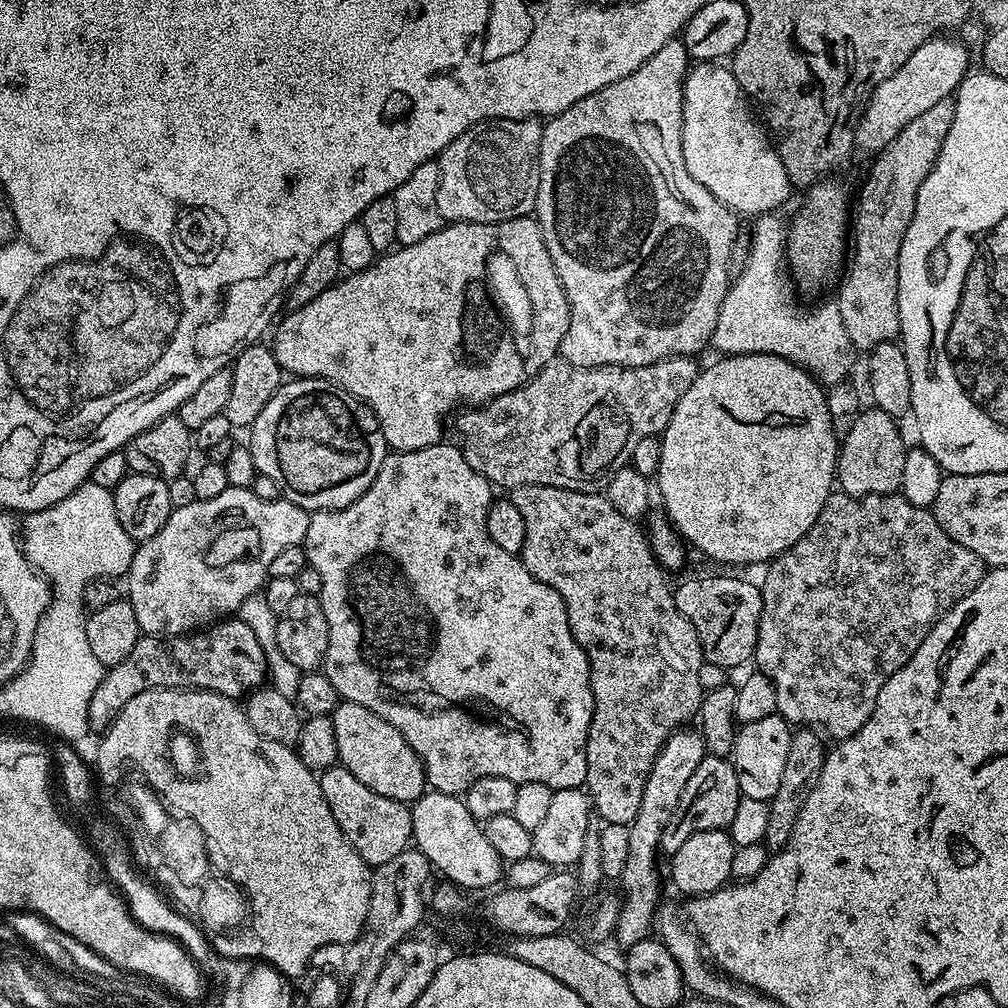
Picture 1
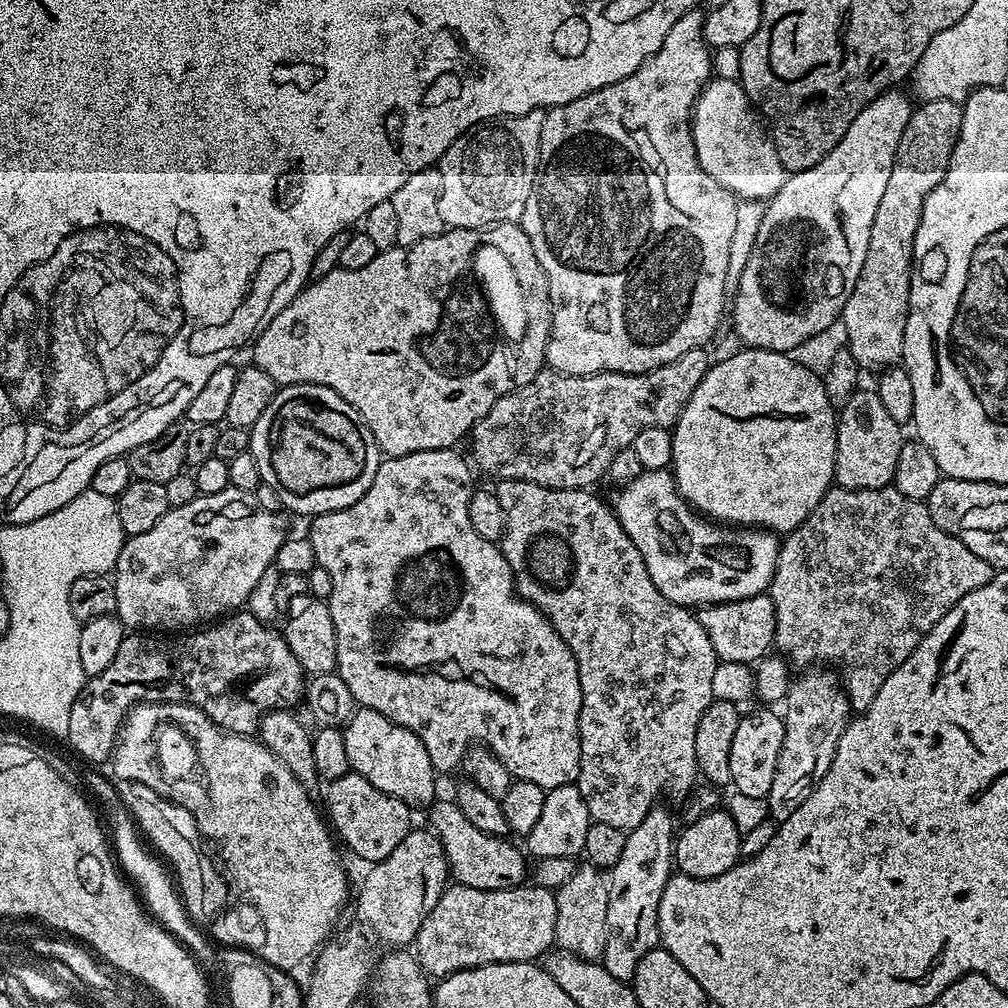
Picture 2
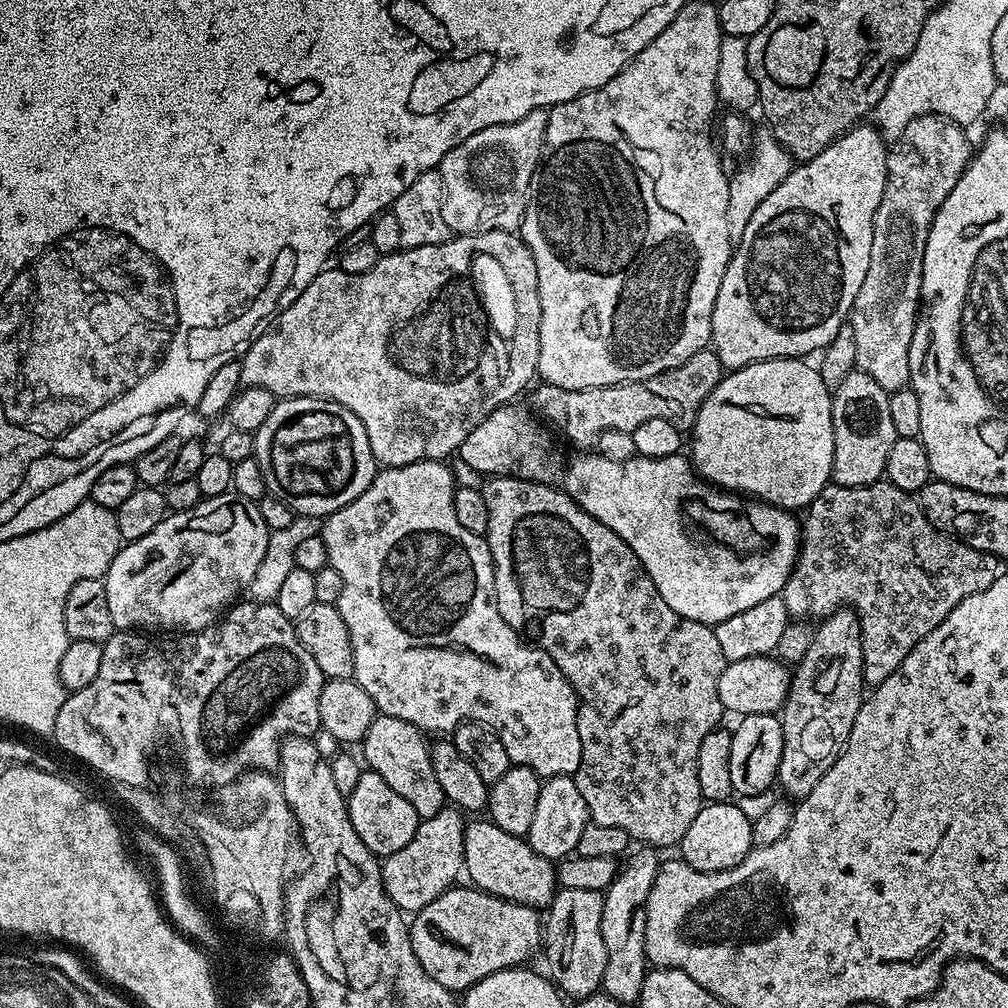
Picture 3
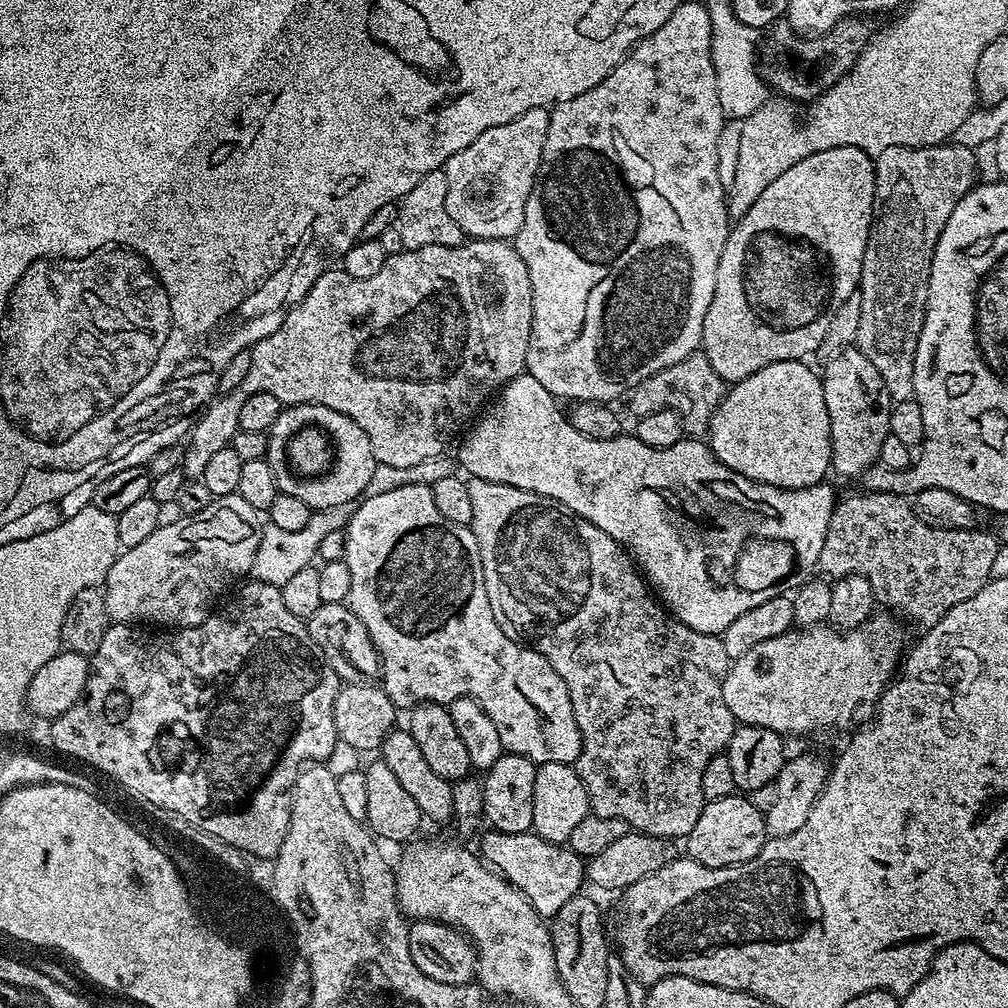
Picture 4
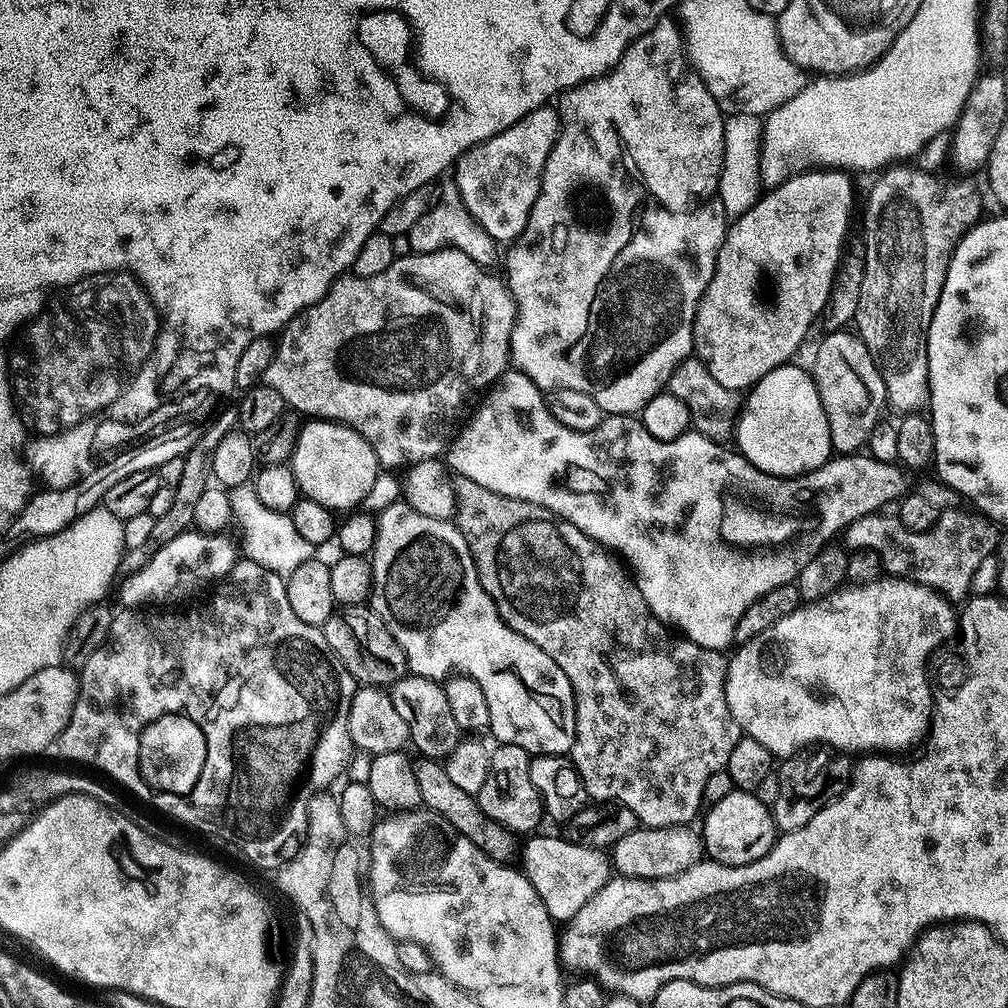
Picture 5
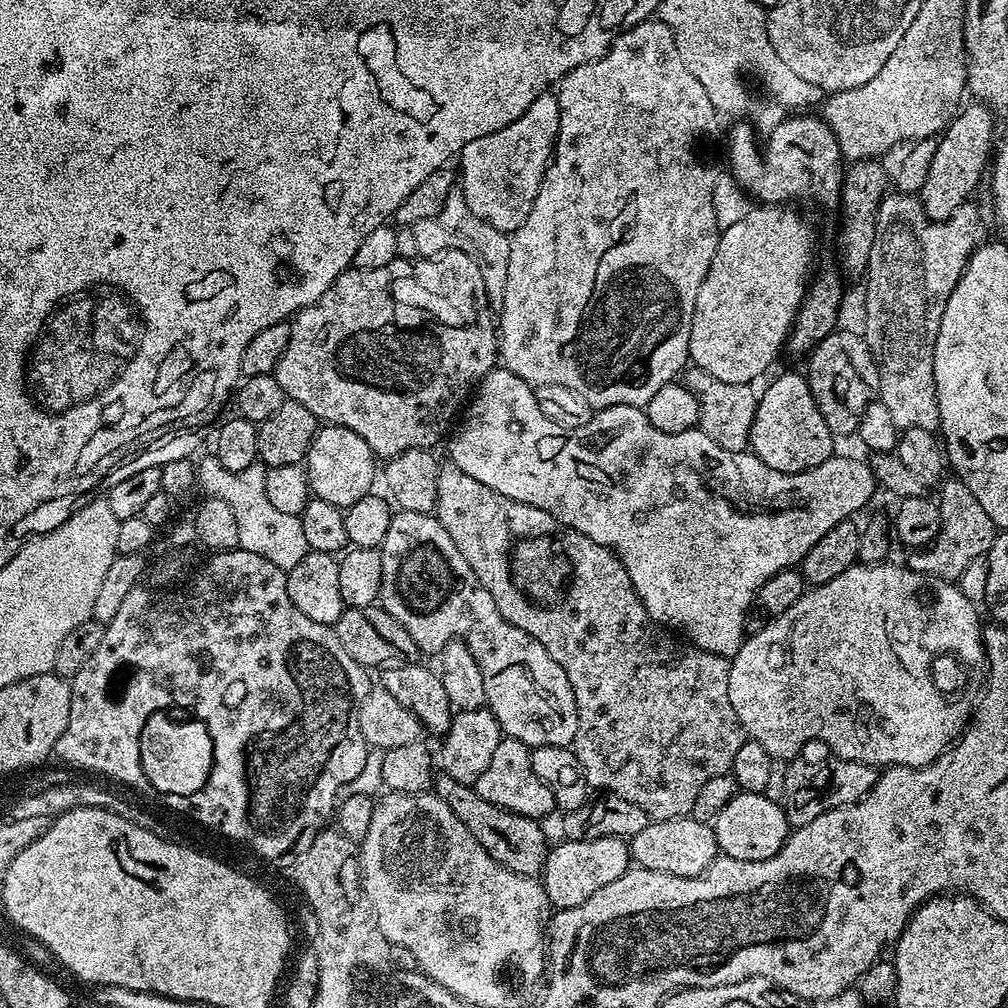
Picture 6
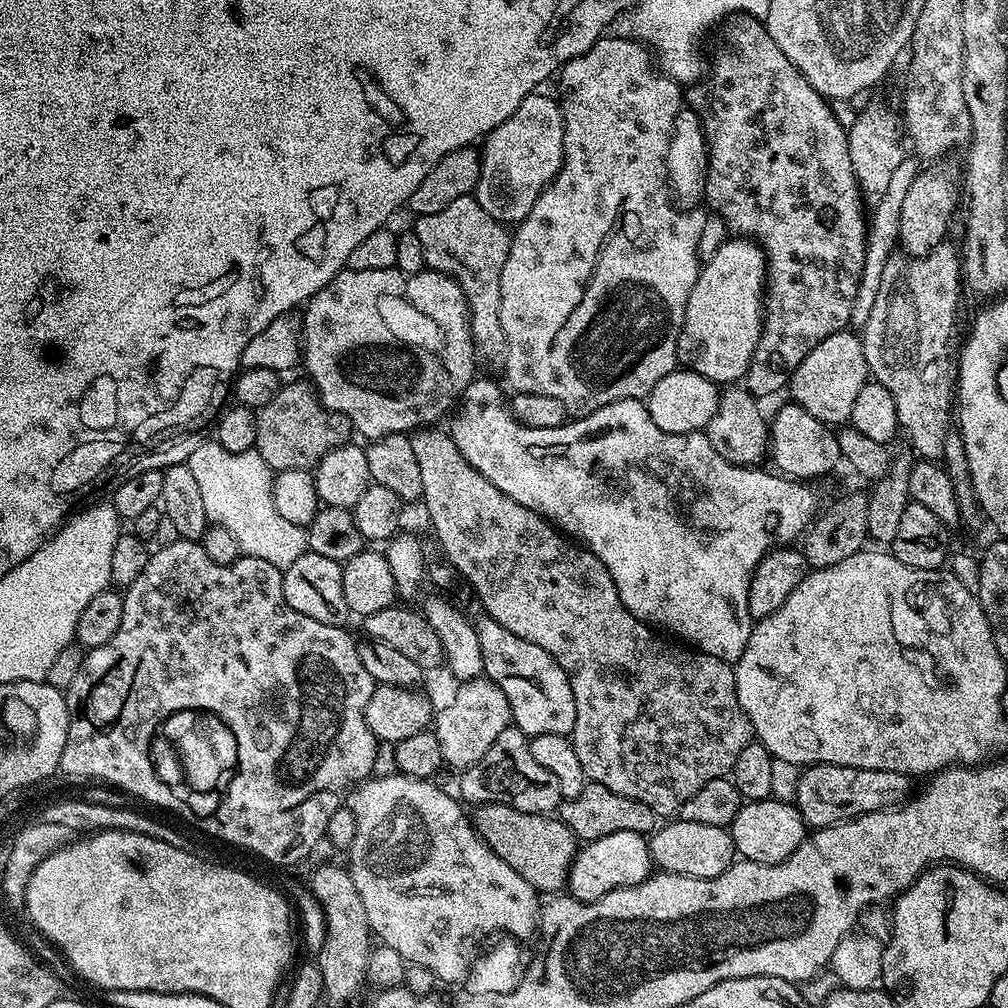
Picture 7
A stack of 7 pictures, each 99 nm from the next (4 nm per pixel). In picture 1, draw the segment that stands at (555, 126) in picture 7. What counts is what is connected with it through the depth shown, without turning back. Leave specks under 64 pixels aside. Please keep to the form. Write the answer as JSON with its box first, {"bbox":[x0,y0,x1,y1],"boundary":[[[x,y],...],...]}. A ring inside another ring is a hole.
{"bbox":[438,120,541,224],"boundary":[[[486,120],[466,130],[438,157],[440,181],[438,182],[438,210],[445,221],[457,224],[497,224],[519,216],[532,216],[538,198],[540,181],[540,129],[541,121]]]}

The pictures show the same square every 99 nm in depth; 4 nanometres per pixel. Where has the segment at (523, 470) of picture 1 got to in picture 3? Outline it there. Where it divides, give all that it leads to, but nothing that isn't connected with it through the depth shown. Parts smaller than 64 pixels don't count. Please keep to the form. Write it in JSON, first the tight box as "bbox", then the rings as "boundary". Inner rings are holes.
{"bbox":[531,347,725,446],"boundary":[[[707,347],[698,350],[698,354],[690,354],[690,358],[682,362],[682,366],[674,366],[662,374],[654,374],[645,380],[631,380],[628,384],[615,384],[609,388],[590,390],[562,390],[558,386],[537,383],[531,389],[531,392],[533,391],[531,407],[549,425],[552,423],[558,431],[564,432],[566,439],[588,446],[595,445],[596,437],[601,436],[605,428],[632,433],[649,418],[666,418],[666,422],[674,422],[676,428],[688,430],[696,421],[702,402],[706,402],[710,390],[718,386],[725,372],[716,353],[711,347]]]}

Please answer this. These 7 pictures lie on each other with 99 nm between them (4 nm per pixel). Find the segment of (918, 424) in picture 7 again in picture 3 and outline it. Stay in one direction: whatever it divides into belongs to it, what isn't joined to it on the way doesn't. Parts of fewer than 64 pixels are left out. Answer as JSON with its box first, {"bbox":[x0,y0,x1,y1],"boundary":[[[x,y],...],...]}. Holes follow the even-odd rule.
{"bbox":[850,116,974,394],"boundary":[[[919,116],[914,122],[910,122],[910,126],[906,126],[906,130],[901,136],[895,137],[891,141],[888,149],[888,177],[886,178],[886,190],[882,194],[882,202],[878,202],[878,210],[874,214],[874,242],[870,246],[870,266],[866,269],[866,279],[862,282],[862,290],[858,290],[858,298],[854,298],[850,323],[854,330],[855,367],[861,372],[870,374],[870,378],[874,378],[874,382],[878,382],[878,386],[882,386],[882,390],[886,390],[890,394],[909,387],[910,384],[910,338],[914,338],[916,317],[922,308],[920,291],[922,290],[922,258],[926,254],[926,238],[930,234],[934,214],[938,214],[942,202],[946,202],[946,194],[950,194],[950,190],[954,190],[954,186],[958,186],[958,178],[962,178],[962,174],[968,169],[968,164],[973,158],[974,144],[972,148],[971,142],[968,141],[968,136],[964,132],[967,131],[961,125],[948,120],[945,116]]]}

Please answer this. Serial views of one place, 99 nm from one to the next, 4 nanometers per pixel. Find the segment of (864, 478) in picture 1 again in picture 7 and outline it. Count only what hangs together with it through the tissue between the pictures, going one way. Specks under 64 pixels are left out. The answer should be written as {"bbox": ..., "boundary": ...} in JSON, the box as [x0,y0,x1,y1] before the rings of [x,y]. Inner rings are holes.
{"bbox":[786,330,869,426],"boundary":[[[845,330],[830,334],[830,338],[808,351],[806,358],[788,377],[786,392],[792,395],[789,396],[791,403],[802,406],[826,426],[844,426],[849,423],[858,394],[869,380],[863,339],[855,331]]]}

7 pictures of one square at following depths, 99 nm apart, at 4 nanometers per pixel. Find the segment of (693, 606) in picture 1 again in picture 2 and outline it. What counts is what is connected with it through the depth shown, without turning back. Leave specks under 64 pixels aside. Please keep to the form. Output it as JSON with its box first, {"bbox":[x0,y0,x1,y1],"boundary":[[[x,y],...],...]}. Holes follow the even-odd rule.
{"bbox":[698,594,776,665],"boundary":[[[767,594],[709,604],[699,609],[698,615],[702,630],[706,630],[706,638],[710,638],[710,646],[714,646],[717,661],[726,664],[755,665],[769,655],[776,639],[774,602]]]}

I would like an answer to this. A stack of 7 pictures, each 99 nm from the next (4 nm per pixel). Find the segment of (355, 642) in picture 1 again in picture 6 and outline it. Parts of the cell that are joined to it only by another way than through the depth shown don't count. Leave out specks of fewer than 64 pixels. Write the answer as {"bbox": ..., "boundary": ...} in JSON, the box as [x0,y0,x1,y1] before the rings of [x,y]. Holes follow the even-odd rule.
{"bbox":[378,511,578,750],"boundary":[[[397,511],[378,551],[382,558],[379,607],[385,608],[403,626],[406,634],[414,638],[417,649],[421,653],[438,654],[449,640],[461,640],[470,654],[474,654],[478,670],[482,670],[487,707],[496,715],[501,733],[507,739],[522,742],[530,750],[538,746],[569,747],[578,730],[578,714],[574,690],[566,678],[566,670],[562,670],[562,666],[558,666],[558,662],[554,662],[554,658],[550,658],[550,654],[546,654],[544,647],[530,638],[526,630],[518,630],[518,626],[502,618],[498,606],[494,606],[494,598],[490,598],[490,590],[478,582],[474,570],[470,570],[470,562],[462,558],[462,550],[454,546],[454,538],[446,534],[435,515]]]}

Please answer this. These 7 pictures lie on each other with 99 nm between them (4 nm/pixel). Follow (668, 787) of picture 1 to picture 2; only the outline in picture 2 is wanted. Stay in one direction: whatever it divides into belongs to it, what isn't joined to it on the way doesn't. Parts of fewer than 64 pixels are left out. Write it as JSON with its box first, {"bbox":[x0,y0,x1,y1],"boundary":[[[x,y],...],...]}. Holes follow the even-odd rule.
{"bbox":[602,806,674,982],"boundary":[[[657,806],[650,810],[650,814],[646,818],[642,818],[642,822],[638,822],[638,826],[627,829],[626,846],[622,846],[622,858],[618,858],[618,862],[610,869],[610,875],[607,877],[609,890],[609,905],[606,911],[606,944],[602,963],[606,970],[610,970],[610,974],[614,974],[614,978],[630,982],[634,978],[634,970],[638,970],[638,962],[642,962],[642,958],[650,951],[657,948],[660,944],[660,931],[658,930],[658,902],[662,898],[662,890],[666,890],[666,882],[674,874],[674,828],[672,832],[672,816],[663,806]]]}

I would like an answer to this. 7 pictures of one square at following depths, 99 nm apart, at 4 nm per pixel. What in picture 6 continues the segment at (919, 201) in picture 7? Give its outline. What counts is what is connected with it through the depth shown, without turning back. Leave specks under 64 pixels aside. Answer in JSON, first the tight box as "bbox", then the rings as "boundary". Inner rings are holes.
{"bbox":[918,102,996,220],"boundary":[[[979,102],[965,103],[948,121],[943,132],[939,133],[936,141],[936,149],[934,150],[934,162],[930,162],[930,170],[926,174],[926,182],[920,188],[918,193],[920,197],[920,205],[924,208],[924,212],[931,220],[948,220],[950,214],[954,214],[954,210],[958,206],[969,203],[972,191],[980,184],[980,175],[985,175],[986,167],[990,162],[990,155],[993,153],[992,134],[996,130],[996,120],[993,109],[987,104]]]}

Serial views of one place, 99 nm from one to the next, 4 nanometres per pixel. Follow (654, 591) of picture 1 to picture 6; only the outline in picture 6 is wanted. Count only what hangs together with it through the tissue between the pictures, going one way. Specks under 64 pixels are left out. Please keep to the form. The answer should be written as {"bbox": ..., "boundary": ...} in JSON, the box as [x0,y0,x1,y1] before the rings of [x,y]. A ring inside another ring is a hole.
{"bbox":[434,463,746,821],"boundary":[[[441,463],[436,477],[438,486],[434,515],[446,530],[446,534],[454,538],[454,546],[462,550],[462,558],[470,562],[470,570],[474,570],[478,582],[482,582],[482,586],[490,590],[490,598],[494,598],[494,606],[498,606],[502,618],[518,626],[518,630],[526,630],[526,634],[530,634],[530,638],[537,640],[546,650],[546,654],[550,654],[550,658],[554,658],[554,662],[558,662],[558,666],[566,670],[566,678],[574,690],[578,714],[578,730],[574,734],[570,747],[582,766],[585,785],[589,789],[600,788],[596,790],[610,796],[626,798],[626,802],[634,802],[634,806],[642,806],[642,810],[646,810],[646,814],[653,821],[687,817],[691,813],[695,800],[698,799],[702,786],[706,786],[710,778],[731,773],[734,754],[738,754],[738,749],[744,745],[746,739],[745,730],[738,722],[738,714],[734,714],[734,706],[730,706],[729,657],[707,652],[691,642],[685,642],[652,620],[630,582],[630,574],[622,566],[620,559],[606,546],[586,538],[586,534],[578,534],[578,530],[558,523],[550,514],[546,514],[546,510],[538,510],[538,506],[530,506],[526,502],[506,498],[506,494],[498,494],[498,490],[490,490],[490,486],[482,486],[478,478],[470,478],[470,474],[458,470],[458,466],[454,463]]]}

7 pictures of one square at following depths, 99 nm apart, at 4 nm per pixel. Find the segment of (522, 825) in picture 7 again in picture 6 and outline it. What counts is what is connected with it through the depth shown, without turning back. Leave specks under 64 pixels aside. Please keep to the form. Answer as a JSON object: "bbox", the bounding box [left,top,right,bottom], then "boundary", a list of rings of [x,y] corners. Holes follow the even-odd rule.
{"bbox":[434,774,550,878],"boundary":[[[443,774],[435,777],[434,795],[442,798],[442,802],[450,806],[450,810],[454,810],[458,822],[462,822],[466,830],[470,830],[474,842],[478,842],[478,846],[482,846],[482,850],[486,850],[486,854],[490,854],[494,862],[506,866],[506,870],[514,874],[536,878],[543,873],[550,843],[548,844],[539,822],[536,821],[539,819],[523,812],[511,812],[499,804],[486,802],[477,794],[475,787],[460,784],[454,778]]]}

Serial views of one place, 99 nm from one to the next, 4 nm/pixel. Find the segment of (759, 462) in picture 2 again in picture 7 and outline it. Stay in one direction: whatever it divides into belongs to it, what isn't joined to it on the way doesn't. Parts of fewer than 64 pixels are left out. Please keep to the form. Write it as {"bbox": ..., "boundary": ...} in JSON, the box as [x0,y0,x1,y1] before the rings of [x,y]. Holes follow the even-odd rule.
{"bbox":[770,402,841,482],"boundary":[[[785,402],[770,420],[770,460],[777,464],[783,475],[801,482],[815,481],[815,476],[824,476],[841,459],[841,441],[831,427],[814,418],[806,409]]]}

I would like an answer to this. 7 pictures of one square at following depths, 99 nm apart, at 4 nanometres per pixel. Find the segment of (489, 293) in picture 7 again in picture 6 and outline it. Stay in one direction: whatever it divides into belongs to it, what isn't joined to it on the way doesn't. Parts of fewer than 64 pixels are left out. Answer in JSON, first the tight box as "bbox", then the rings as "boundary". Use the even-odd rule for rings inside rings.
{"bbox":[411,191,510,301],"boundary":[[[452,191],[438,214],[432,218],[424,218],[413,224],[411,228],[417,246],[417,257],[439,256],[441,252],[447,252],[450,248],[466,253],[476,260],[476,265],[480,268],[489,301],[503,301],[506,290],[506,269],[510,266],[509,233],[499,232],[497,228],[490,226],[490,222],[482,222],[482,218],[478,218],[478,214],[474,214],[470,206],[466,206],[463,192]]]}

